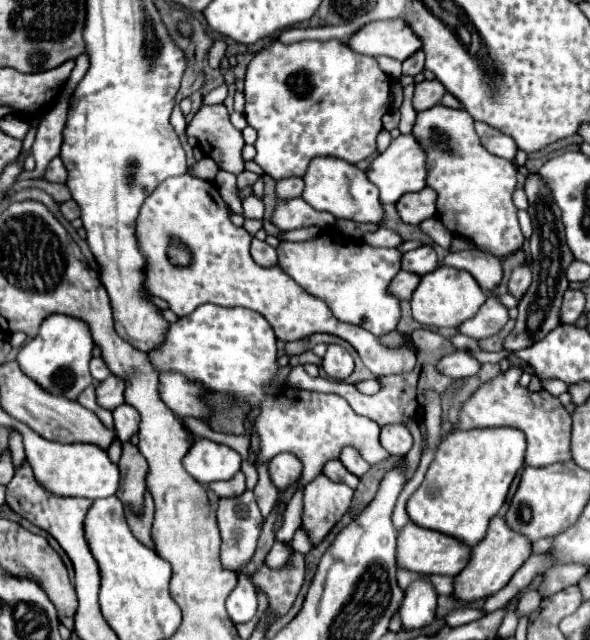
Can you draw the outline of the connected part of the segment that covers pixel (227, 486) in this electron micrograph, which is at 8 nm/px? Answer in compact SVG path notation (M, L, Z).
M238 472L234 478L224 480L224 482L210 482L208 488L212 488L220 498L232 498L240 496L246 490L246 478L242 472Z

